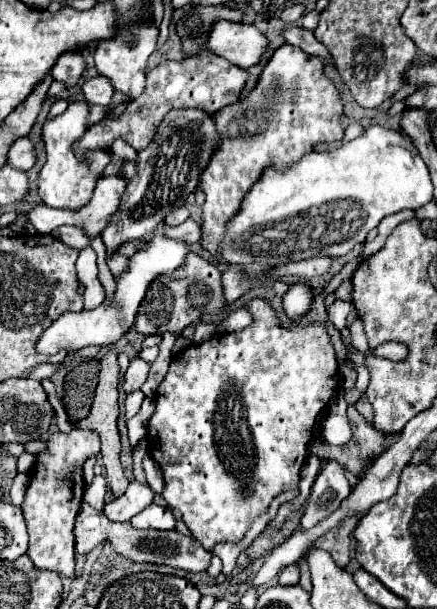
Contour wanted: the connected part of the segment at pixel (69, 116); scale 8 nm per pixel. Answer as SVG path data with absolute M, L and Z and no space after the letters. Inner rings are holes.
M75 101L67 107L65 113L61 113L57 117L49 117L43 125L43 141L45 141L45 149L47 149L47 163L39 175L39 197L49 207L75 211L75 209L81 209L83 205L87 205L89 197L93 195L97 179L103 175L103 169L107 167L107 163L113 157L113 153L109 149L87 151L89 157L85 157L85 161L75 157L71 147L85 133L85 117L87 117L85 101Z

